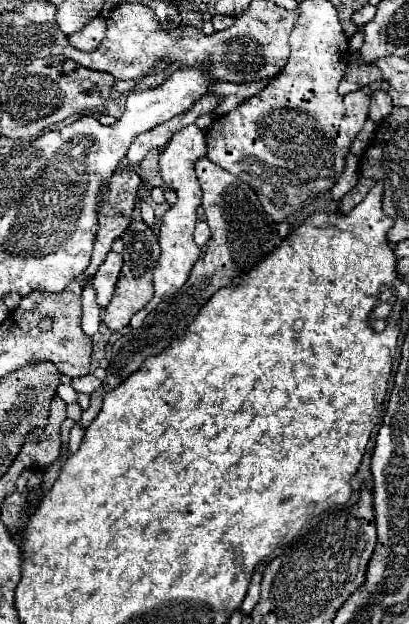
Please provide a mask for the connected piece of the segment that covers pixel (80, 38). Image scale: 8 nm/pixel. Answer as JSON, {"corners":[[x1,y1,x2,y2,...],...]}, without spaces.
{"corners":[[97,16,83,30,71,34,69,42,81,52,93,52,93,50,97,50,97,46,101,44,103,38,105,38,105,18]]}

